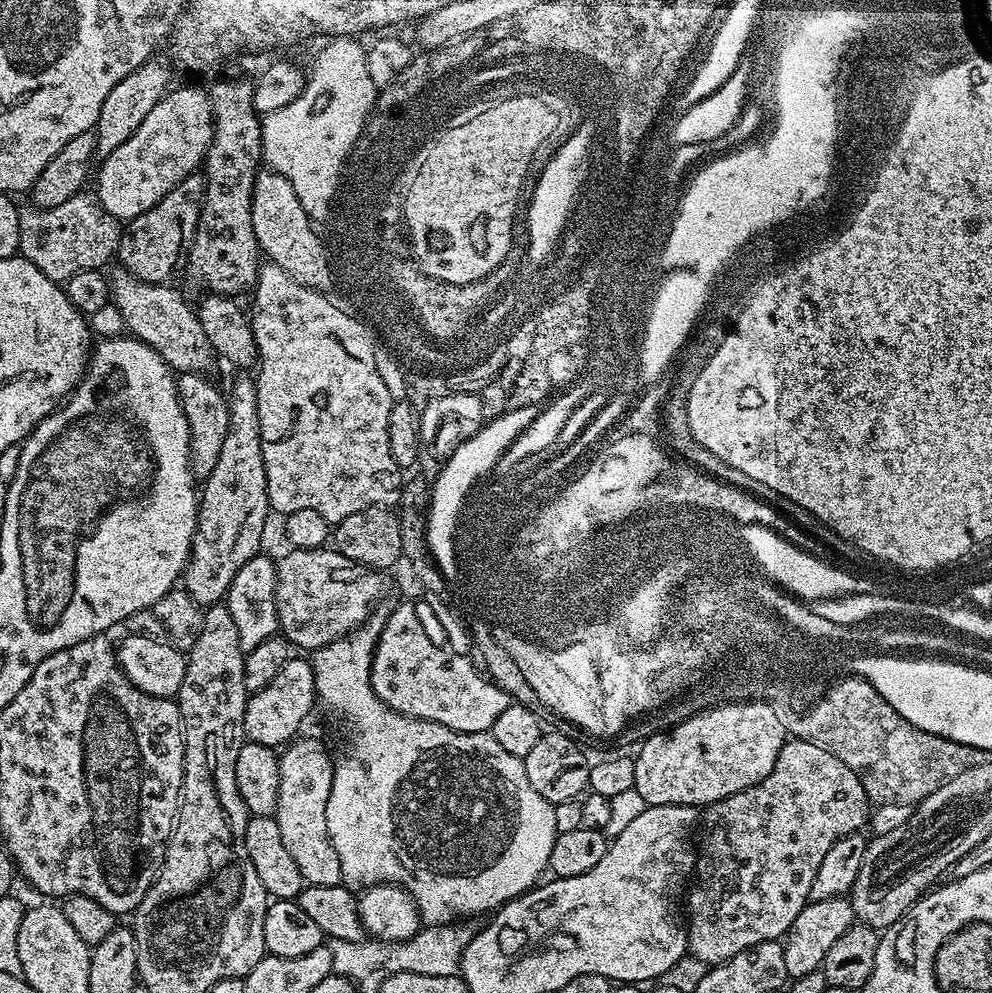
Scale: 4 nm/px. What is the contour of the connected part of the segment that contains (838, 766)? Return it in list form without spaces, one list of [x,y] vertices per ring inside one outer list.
[[[785,739],[774,770],[754,786],[707,805],[698,828],[694,879],[686,892],[688,952],[709,966],[742,954],[758,942],[780,940],[794,918],[810,903],[810,886],[830,846],[846,834],[861,831],[870,820],[870,801],[860,777],[814,742]]]

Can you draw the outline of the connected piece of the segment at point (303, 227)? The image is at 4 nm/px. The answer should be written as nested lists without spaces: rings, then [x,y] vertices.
[[[261,170],[256,175],[254,194],[252,195],[252,225],[254,236],[261,253],[271,263],[282,266],[294,282],[305,284],[308,288],[328,290],[331,286],[329,269],[331,262],[322,236],[315,232],[314,221],[306,214],[294,186],[290,186],[281,172]]]

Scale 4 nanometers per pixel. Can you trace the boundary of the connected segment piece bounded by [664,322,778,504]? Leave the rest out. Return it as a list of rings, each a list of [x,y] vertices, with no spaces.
[[[703,322],[693,331],[692,337],[686,342],[682,349],[681,360],[675,367],[676,381],[672,386],[672,390],[668,395],[665,395],[664,402],[666,406],[664,408],[664,426],[668,434],[668,438],[673,448],[683,457],[683,461],[686,461],[689,465],[696,467],[702,471],[705,475],[711,476],[713,479],[718,479],[724,483],[731,484],[736,488],[741,488],[746,492],[751,492],[752,495],[759,497],[760,500],[764,500],[768,503],[774,503],[777,499],[778,492],[772,491],[770,486],[763,485],[762,482],[755,481],[750,475],[746,474],[745,471],[737,470],[730,466],[728,462],[725,462],[718,456],[713,454],[710,450],[707,450],[701,443],[698,443],[693,438],[692,432],[686,431],[686,422],[684,422],[684,408],[682,408],[682,400],[684,394],[686,394],[686,388],[688,384],[693,382],[696,386],[697,380],[700,376],[703,376],[706,364],[710,358],[720,352],[721,346],[725,342],[727,336],[727,325],[720,322]]]

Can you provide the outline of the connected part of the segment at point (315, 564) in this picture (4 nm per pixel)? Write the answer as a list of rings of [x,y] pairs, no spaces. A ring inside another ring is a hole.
[[[325,546],[322,548],[311,548],[310,550],[302,550],[301,548],[289,547],[288,553],[284,557],[279,557],[276,560],[276,605],[278,606],[278,622],[280,623],[279,631],[282,633],[285,640],[289,645],[295,646],[296,644],[300,648],[308,648],[307,650],[315,650],[326,646],[330,642],[335,640],[341,640],[343,636],[349,636],[356,628],[361,627],[367,622],[368,617],[373,615],[376,603],[380,600],[380,595],[384,592],[384,580],[379,571],[374,568],[368,568],[364,564],[354,562],[350,558],[346,558],[341,552],[337,552],[335,547]]]

